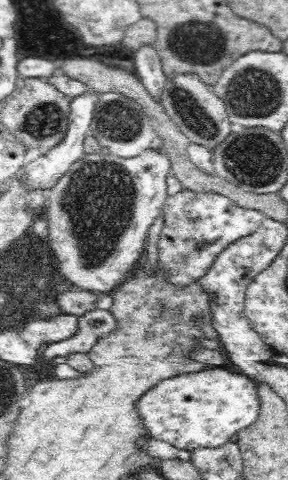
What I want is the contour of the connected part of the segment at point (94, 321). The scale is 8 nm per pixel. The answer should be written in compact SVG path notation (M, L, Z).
M96 309L79 316L79 329L68 340L61 340L49 344L42 355L46 360L54 357L67 357L69 354L86 354L92 350L98 336L105 336L114 332L119 326L115 316L104 309Z

